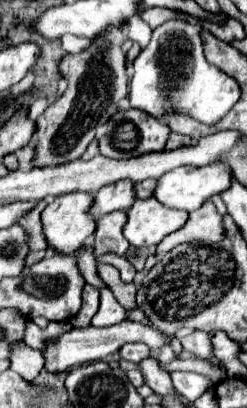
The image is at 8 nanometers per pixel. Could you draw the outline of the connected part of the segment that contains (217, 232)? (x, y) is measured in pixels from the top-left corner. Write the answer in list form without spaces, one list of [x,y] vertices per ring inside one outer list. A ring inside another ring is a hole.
[[[207,200],[199,210],[189,214],[187,224],[169,234],[155,250],[155,256],[159,258],[161,254],[167,254],[171,248],[185,244],[185,242],[195,242],[199,240],[201,244],[217,244],[219,240],[223,240],[225,236],[225,228],[223,228],[223,216],[215,210],[213,202]]]

